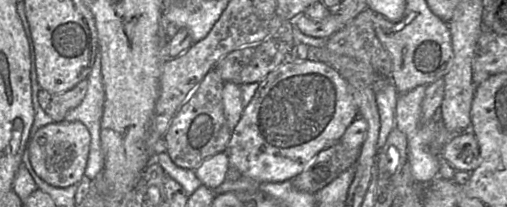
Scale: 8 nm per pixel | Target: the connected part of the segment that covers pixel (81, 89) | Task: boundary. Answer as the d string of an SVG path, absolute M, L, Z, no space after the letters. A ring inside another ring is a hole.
M85 78L62 93L50 93L40 88L38 91L39 104L55 122L60 122L70 110L80 105L86 95L87 86L88 81Z

